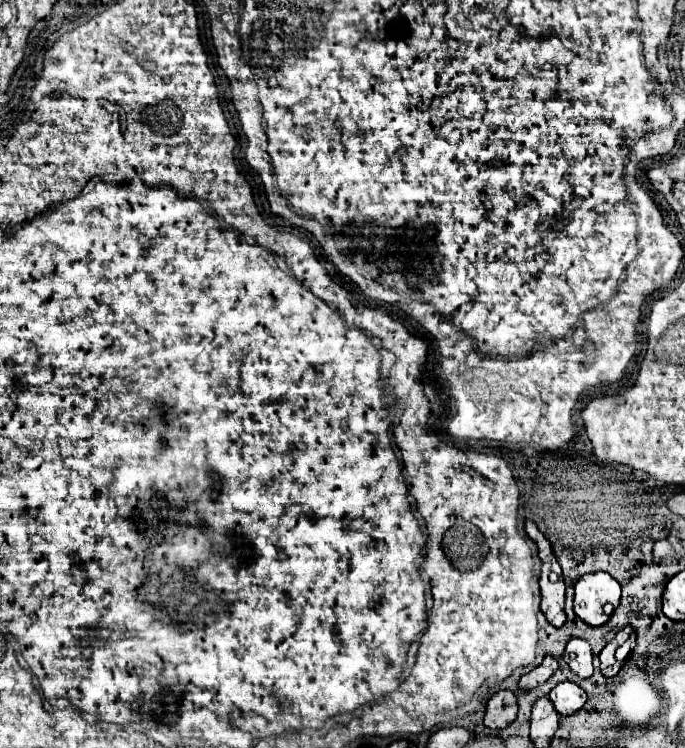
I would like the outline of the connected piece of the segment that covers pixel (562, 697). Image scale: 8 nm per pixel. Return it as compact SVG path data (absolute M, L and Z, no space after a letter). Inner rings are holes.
M560 682L550 694L550 700L560 716L570 716L586 704L586 692L574 682Z

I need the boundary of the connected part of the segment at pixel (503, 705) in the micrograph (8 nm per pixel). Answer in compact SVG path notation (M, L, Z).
M508 690L498 692L488 700L486 714L484 714L484 726L486 728L506 728L508 724L514 722L516 710L518 710L516 696Z

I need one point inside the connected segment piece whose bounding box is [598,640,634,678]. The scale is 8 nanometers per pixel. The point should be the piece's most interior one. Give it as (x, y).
(609, 665)

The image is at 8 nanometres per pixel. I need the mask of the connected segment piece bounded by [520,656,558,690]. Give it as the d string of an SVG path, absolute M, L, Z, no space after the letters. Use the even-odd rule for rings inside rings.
M546 656L540 666L536 666L532 672L528 672L526 676L520 678L520 690L532 690L532 688L540 686L556 672L556 668L558 668L558 660L554 656Z

